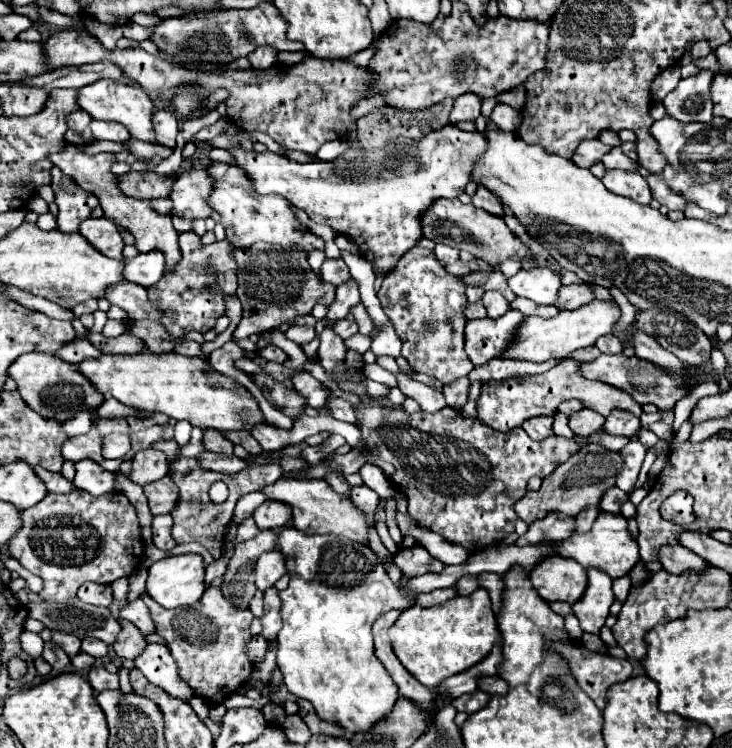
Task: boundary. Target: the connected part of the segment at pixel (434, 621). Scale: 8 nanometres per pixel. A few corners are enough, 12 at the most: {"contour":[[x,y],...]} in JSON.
{"contour":[[484,588],[410,606],[388,634],[426,688],[500,640]]}

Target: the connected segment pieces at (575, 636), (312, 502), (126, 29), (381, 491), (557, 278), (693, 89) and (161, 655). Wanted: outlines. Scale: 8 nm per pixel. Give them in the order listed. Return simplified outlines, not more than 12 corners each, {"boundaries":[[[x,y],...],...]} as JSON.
{"boundaries":[[[566,616],[566,632],[572,640],[582,638],[576,616]],[[280,478],[262,492],[290,504],[304,534],[368,544],[366,512],[324,480]],[[133,22],[123,26],[123,35],[140,43],[149,39],[155,27],[145,28]],[[380,466],[360,468],[364,484],[376,490],[382,500],[394,494]],[[548,266],[508,280],[516,296],[554,304],[562,274]],[[712,70],[680,80],[662,100],[680,122],[710,122]],[[148,644],[134,666],[188,702],[194,690],[178,674],[168,646]]]}

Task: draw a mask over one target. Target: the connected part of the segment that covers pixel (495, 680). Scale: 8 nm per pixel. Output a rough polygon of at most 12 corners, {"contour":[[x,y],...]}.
{"contour":[[500,676],[480,678],[478,688],[486,694],[508,694],[508,684]]}

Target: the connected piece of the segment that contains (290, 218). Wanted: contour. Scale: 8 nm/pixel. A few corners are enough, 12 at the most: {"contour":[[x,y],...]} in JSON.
{"contour":[[212,162],[210,206],[226,238],[324,250],[278,194],[260,196],[240,168]]}

